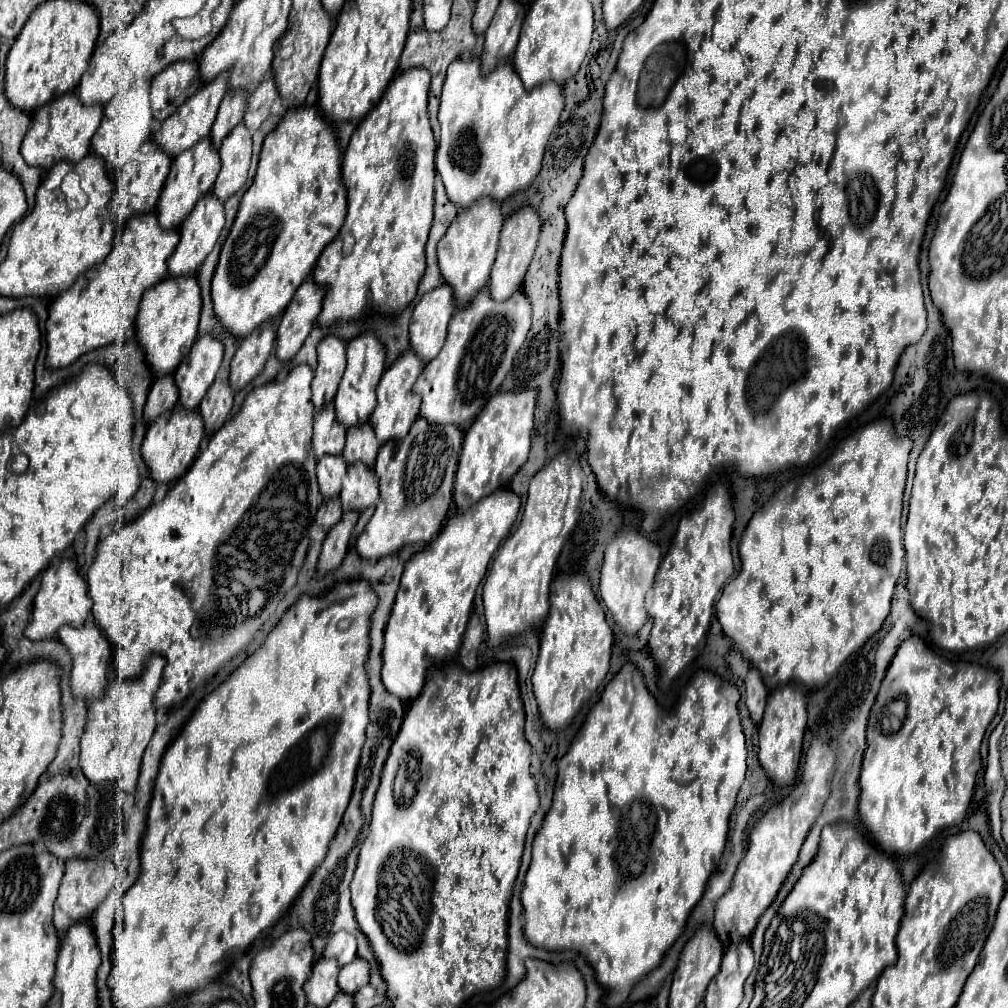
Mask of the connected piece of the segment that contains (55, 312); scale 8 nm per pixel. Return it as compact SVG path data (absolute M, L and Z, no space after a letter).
M154 213L134 215L126 223L122 241L112 249L108 259L100 267L84 271L76 283L50 305L46 321L46 367L68 367L92 349L122 343L132 337L142 293L166 277L166 261L178 241L178 231L162 229Z

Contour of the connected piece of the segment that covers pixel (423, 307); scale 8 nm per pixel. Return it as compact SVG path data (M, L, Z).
M448 285L428 291L414 307L414 337L410 325L410 347L424 363L432 361L446 341L448 321L454 313L454 297Z

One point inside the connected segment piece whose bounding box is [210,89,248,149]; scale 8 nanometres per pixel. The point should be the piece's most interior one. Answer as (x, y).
(232, 108)

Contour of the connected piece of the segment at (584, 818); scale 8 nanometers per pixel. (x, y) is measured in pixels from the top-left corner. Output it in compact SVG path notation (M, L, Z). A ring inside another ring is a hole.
M626 665L606 685L600 701L590 709L586 723L578 731L568 753L560 759L558 779L556 779L558 783L554 787L554 801L550 811L544 817L540 831L536 833L536 839L532 845L532 863L526 873L526 881L522 889L522 909L526 919L524 935L532 945L548 951L572 949L582 953L586 961L594 967L598 983L606 989L606 995L604 995L606 1007L616 1007L624 1003L630 991L638 985L638 981L644 979L652 969L660 965L664 953L682 935L688 915L700 901L706 889L708 877L716 867L714 859L720 859L724 853L730 813L736 805L736 795L746 775L746 739L738 719L738 699L740 699L740 691L732 683L726 683L718 675L704 671L686 687L676 709L672 713L666 713L658 707L656 699L648 693L642 673L634 665Z

